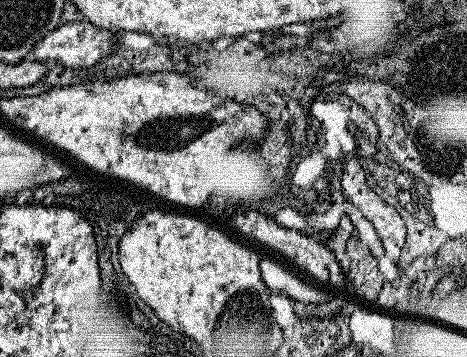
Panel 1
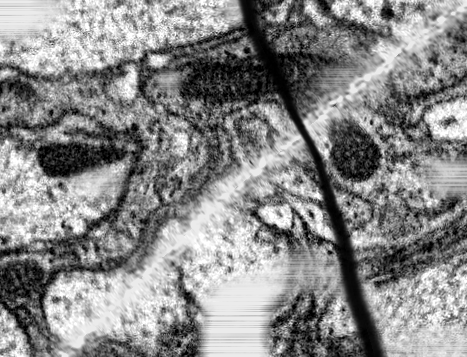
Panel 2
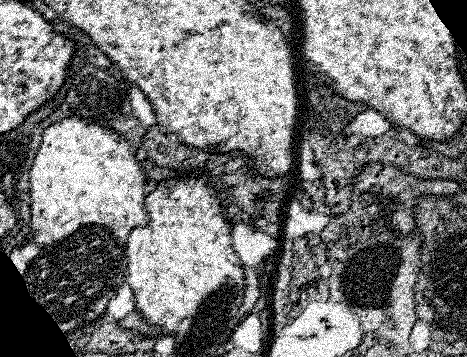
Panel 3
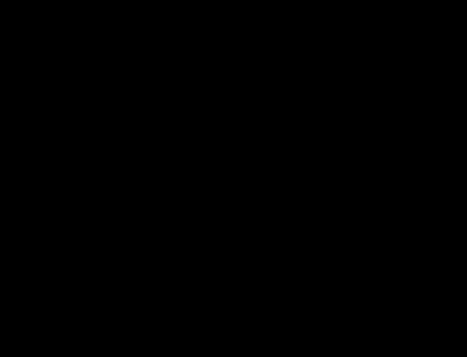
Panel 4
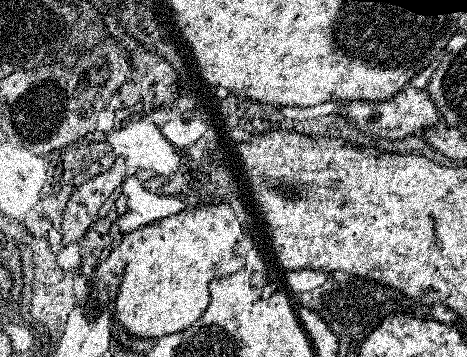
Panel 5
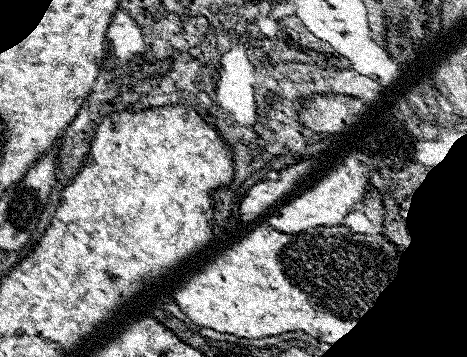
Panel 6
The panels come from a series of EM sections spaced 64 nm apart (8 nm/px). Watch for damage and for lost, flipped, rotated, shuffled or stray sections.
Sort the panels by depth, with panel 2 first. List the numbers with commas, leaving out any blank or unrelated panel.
2, 1, 5, 3, 6

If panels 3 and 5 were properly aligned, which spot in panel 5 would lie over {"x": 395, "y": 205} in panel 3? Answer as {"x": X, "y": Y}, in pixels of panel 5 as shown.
{"x": 93, "y": 45}

